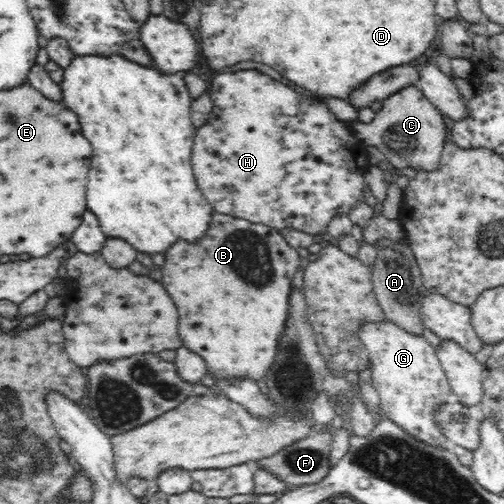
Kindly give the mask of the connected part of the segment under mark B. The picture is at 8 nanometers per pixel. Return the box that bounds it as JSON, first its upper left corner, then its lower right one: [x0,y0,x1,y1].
[158,213,300,380]

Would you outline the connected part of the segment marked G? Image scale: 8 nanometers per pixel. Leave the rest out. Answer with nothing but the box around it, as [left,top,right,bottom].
[358,320,451,450]

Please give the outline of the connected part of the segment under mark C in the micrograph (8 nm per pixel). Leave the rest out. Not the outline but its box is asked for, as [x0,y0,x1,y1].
[348,86,446,171]

